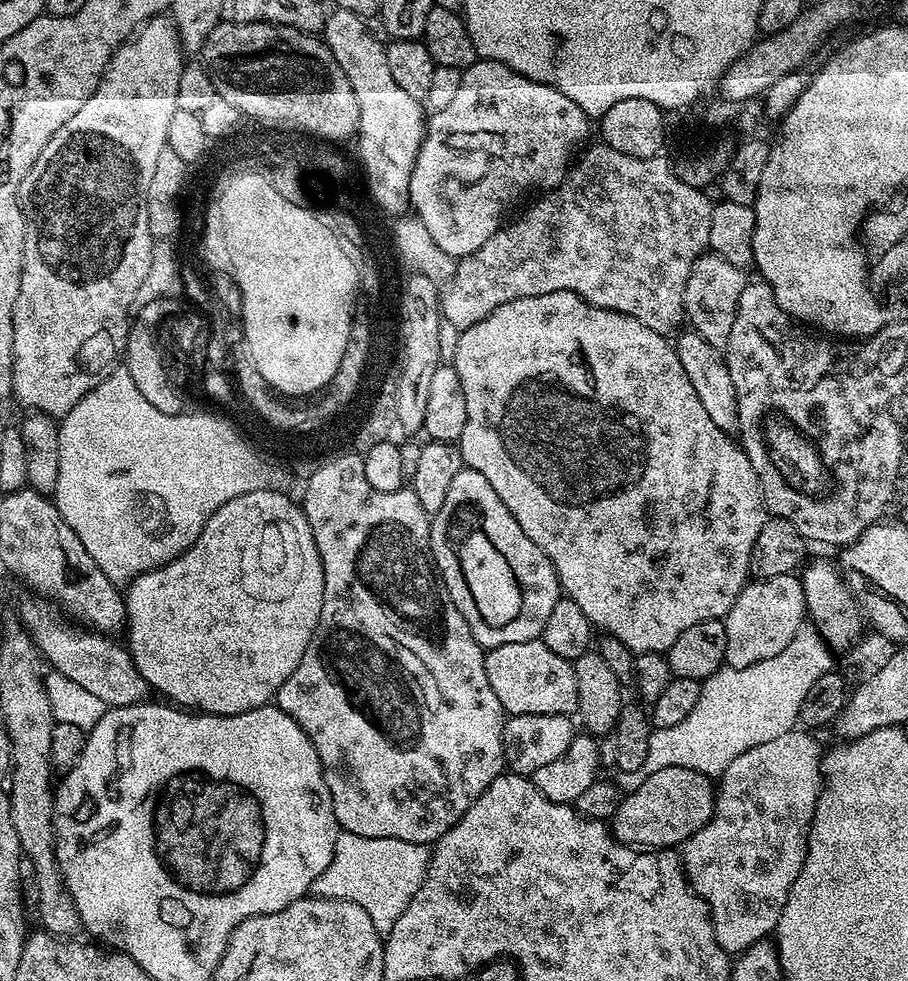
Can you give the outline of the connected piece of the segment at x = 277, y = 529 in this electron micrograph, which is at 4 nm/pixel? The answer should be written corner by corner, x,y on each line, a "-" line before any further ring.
267,488
254,490
250,494
242,494
238,498
230,498
204,524
198,538
180,556
176,556
161,568
144,572
135,576
123,593
124,614
126,617
126,647
132,656
132,662
138,673
145,679
153,693
161,692
173,705
183,706
188,710
205,713
209,716
233,716
246,710
254,710
262,705
275,701
276,691
294,674
298,662
302,662
302,654
306,654
306,646
310,646
310,638
320,621
322,602
324,601
324,575
322,562
318,554
318,546
314,542
314,534
310,530
310,522
304,517
303,507
287,496
287,491

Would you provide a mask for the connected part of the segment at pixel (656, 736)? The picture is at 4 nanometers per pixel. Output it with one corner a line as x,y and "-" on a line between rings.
806,622
798,630
798,634
790,638
790,646
786,646
782,654
774,654
774,658
766,658
766,662
754,662
754,666
719,668
717,672
710,674
710,678
702,681
698,702
694,702
694,710
690,710
690,714
686,714
682,722
653,731
647,747
646,762
642,763
642,768
634,773
615,773
616,787
624,794
638,790
638,786
642,786
647,776
657,770
666,770
666,766
682,766
686,770
698,770
698,774
703,776
720,777
726,766
730,766
730,762
738,758
738,754
746,754
746,750
762,746
762,742
774,742
774,738
797,727
802,701
806,699
810,686
814,686
814,682
822,678
822,674
833,671
832,656
834,657
833,649
821,636
819,628

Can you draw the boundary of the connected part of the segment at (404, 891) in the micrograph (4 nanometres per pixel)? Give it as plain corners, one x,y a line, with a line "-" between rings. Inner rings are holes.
337,831
336,841
334,842
334,858
318,878
314,878
312,883
311,895
335,898
336,900
352,900
366,914
372,916
372,921
376,929
387,934
402,918
402,910
410,906
412,894
420,889
424,881
424,875
428,869
428,858
430,855
429,845
411,844
402,842
398,838
362,838
362,834
350,834
349,832

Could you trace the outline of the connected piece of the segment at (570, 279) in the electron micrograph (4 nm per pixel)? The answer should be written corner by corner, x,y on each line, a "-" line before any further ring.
596,142
593,148
583,149
584,157
569,167
567,176
556,188
545,191
541,200
536,200
516,221
505,223
481,248
474,250
474,254
463,257
457,263
456,273
447,282
442,292
442,316
453,327
463,330
474,326
474,322
482,322
498,306
502,306
511,300
518,298
530,298
538,294
554,294
555,292
573,292
578,294
586,302
590,302
599,308
614,310
626,314
630,318
638,318
642,326
650,326
656,332
672,334
677,331
676,323
682,320
684,310
684,291
686,290
686,278
690,278
692,263
703,256
706,246
710,242
710,214
713,201
707,200
701,189
688,185
677,175
677,169
664,161
663,155
650,158
634,158
622,150
614,150
608,144

